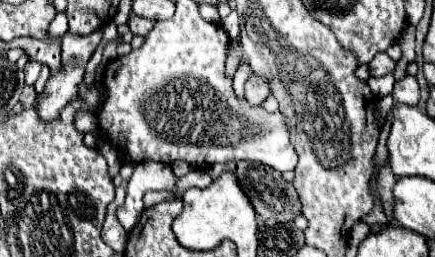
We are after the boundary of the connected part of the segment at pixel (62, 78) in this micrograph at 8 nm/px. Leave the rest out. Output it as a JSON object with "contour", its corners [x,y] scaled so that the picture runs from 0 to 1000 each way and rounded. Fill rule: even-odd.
{"contour":[[[223,113],[223,121],[205,128],[205,136],[177,136],[177,128],[163,128],[163,121],[154,121],[145,136],[145,152],[140,152],[140,268],[131,284],[117,284],[117,300],[113,300],[113,315],[103,331],[103,354],[85,385],[85,424],[94,432],[99,463],[131,455],[131,432],[140,432],[140,416],[149,416],[149,401],[159,401],[159,385],[168,370],[177,370],[182,323],[191,307],[195,253],[209,230],[209,214],[218,206],[218,191],[232,167],[232,152],[237,152],[237,121],[232,113]]]}

